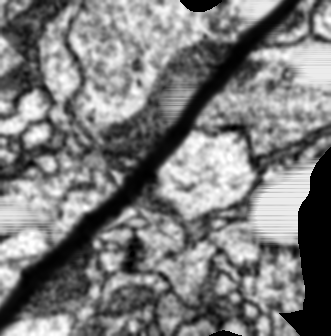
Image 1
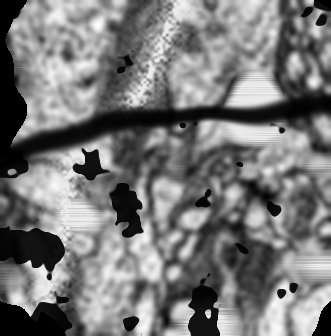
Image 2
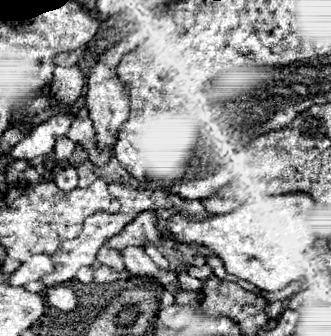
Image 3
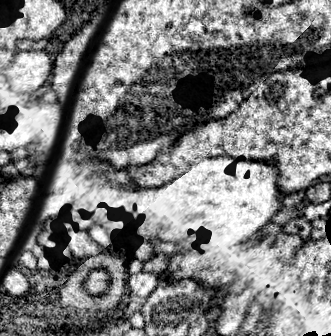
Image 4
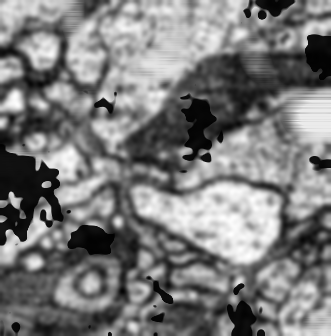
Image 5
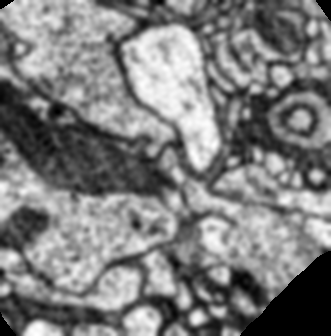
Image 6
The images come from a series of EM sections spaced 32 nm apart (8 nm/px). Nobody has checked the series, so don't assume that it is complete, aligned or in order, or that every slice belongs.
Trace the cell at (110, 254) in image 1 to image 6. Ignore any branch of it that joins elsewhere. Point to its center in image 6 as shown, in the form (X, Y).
(281, 74)

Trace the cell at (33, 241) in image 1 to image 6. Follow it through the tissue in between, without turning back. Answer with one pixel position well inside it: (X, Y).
(328, 237)

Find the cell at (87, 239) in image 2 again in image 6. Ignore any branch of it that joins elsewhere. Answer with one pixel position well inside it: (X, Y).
(221, 276)

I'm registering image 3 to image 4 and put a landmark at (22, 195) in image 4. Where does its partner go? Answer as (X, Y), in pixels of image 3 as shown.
(38, 197)

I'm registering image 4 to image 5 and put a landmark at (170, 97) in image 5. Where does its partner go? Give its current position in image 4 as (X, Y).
(124, 94)

